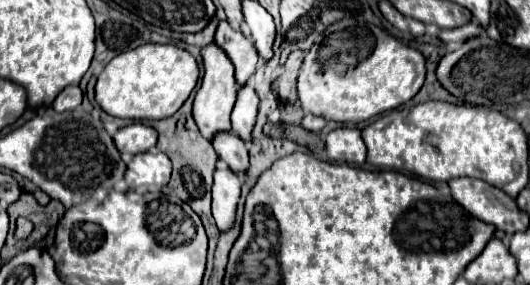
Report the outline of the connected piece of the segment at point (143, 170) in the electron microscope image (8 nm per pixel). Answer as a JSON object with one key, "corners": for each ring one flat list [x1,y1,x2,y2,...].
{"corners":[[147,151,133,157,133,161,127,165,125,181,131,189,157,185,165,187,171,177,171,163,161,151]]}

